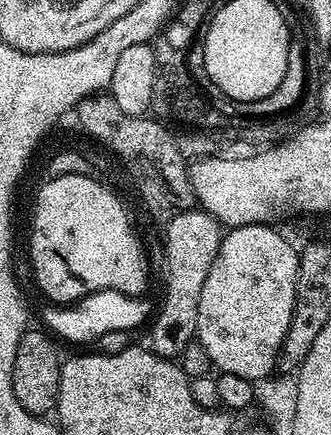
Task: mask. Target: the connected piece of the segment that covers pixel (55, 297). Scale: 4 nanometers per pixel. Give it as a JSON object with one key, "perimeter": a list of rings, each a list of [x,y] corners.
{"perimeter":[[[78,173],[66,174],[62,177],[54,177],[52,180],[46,180],[40,185],[38,198],[34,202],[36,213],[32,216],[32,241],[28,248],[32,251],[32,272],[36,275],[36,284],[49,296],[53,305],[69,305],[84,296],[92,295],[96,291],[120,291],[124,295],[143,297],[148,288],[148,264],[144,261],[144,252],[140,249],[140,240],[136,237],[137,229],[133,223],[128,220],[128,214],[123,208],[121,197],[105,181],[96,179],[92,176],[83,176]]]}

